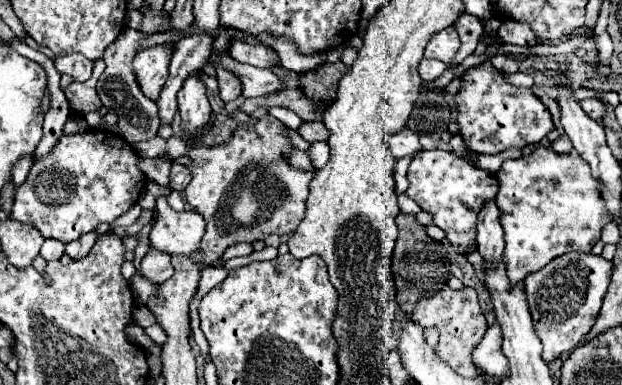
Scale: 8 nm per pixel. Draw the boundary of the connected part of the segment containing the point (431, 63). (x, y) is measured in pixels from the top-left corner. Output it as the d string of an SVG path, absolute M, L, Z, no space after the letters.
M422 58L422 62L418 64L418 74L424 82L432 82L436 80L448 66L440 60L430 60L430 58Z

